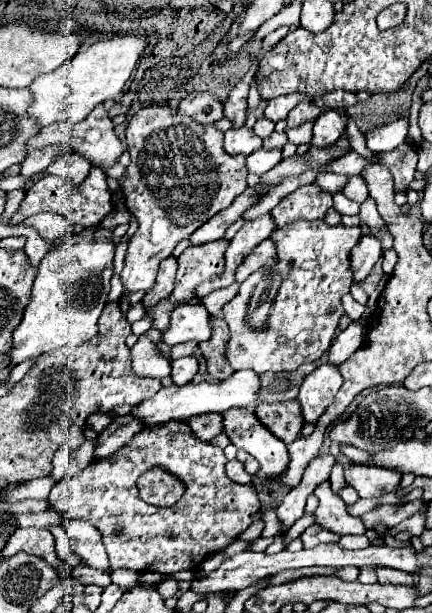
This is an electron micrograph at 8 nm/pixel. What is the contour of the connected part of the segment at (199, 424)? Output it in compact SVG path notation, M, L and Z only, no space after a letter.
M204 413L202 417L190 417L188 423L194 429L194 435L202 441L210 441L224 431L224 423L218 413Z

